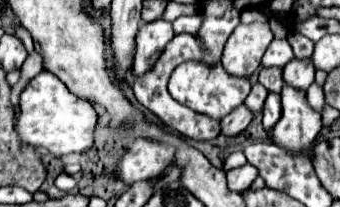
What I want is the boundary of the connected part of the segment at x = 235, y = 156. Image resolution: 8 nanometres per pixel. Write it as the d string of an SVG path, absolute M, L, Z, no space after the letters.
M235 151L235 153L231 153L231 155L225 159L223 169L225 169L225 171L229 171L229 169L241 167L241 165L245 165L245 163L247 163L247 159L243 157L243 153L241 153L241 151Z

